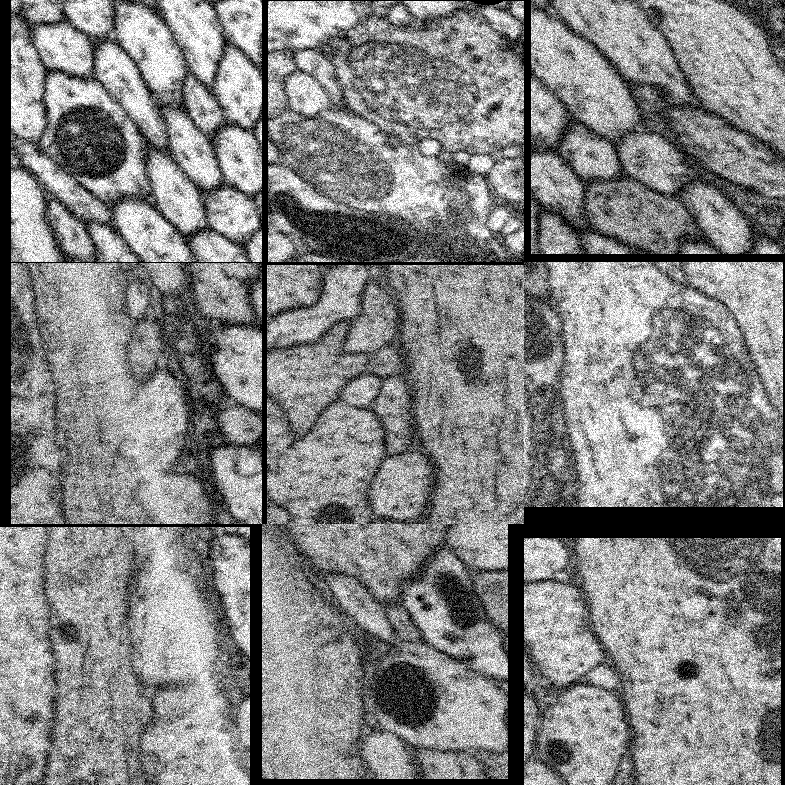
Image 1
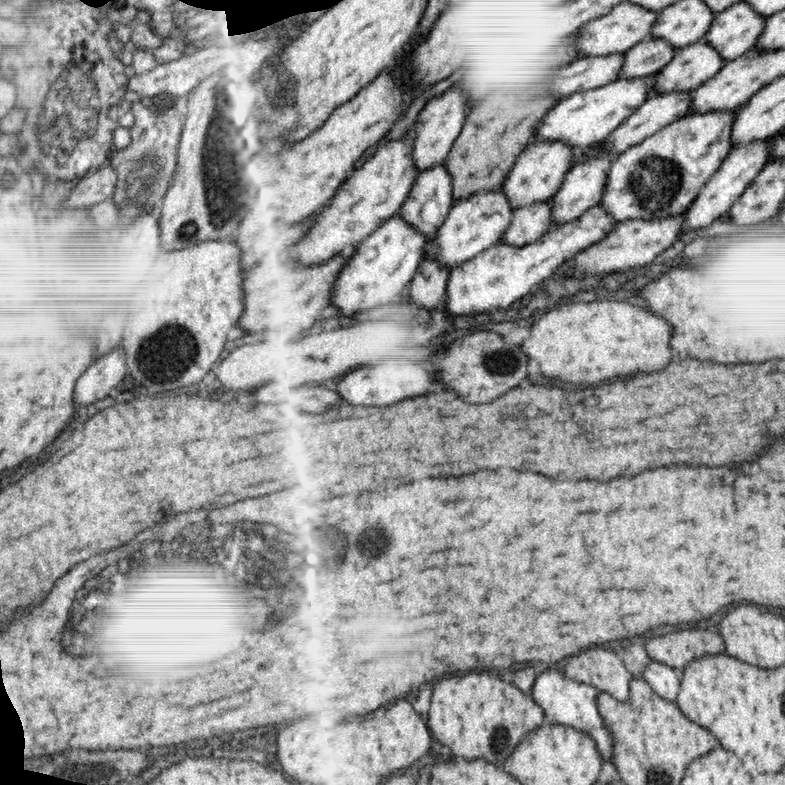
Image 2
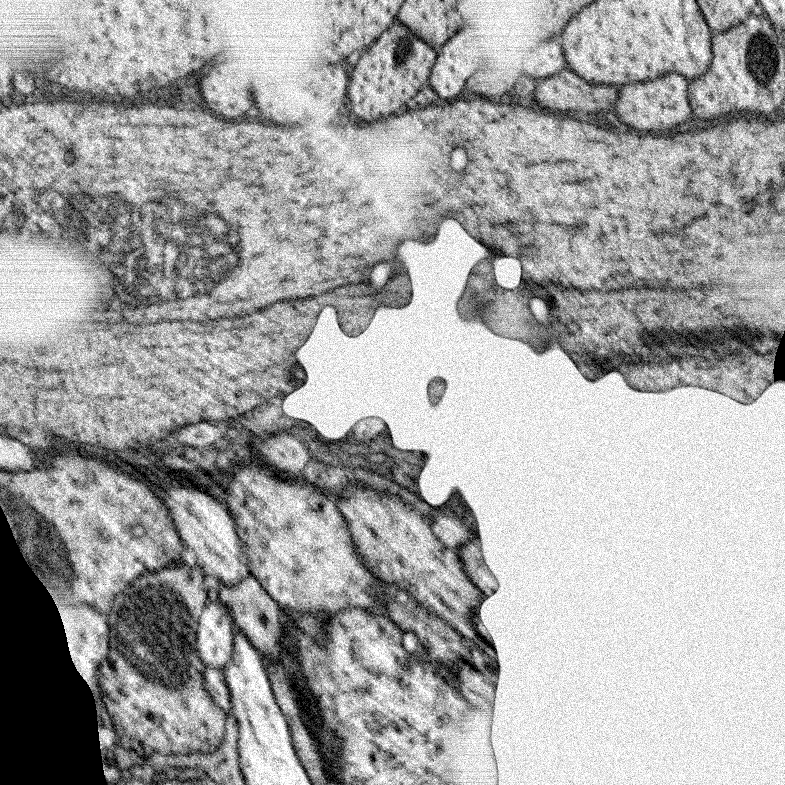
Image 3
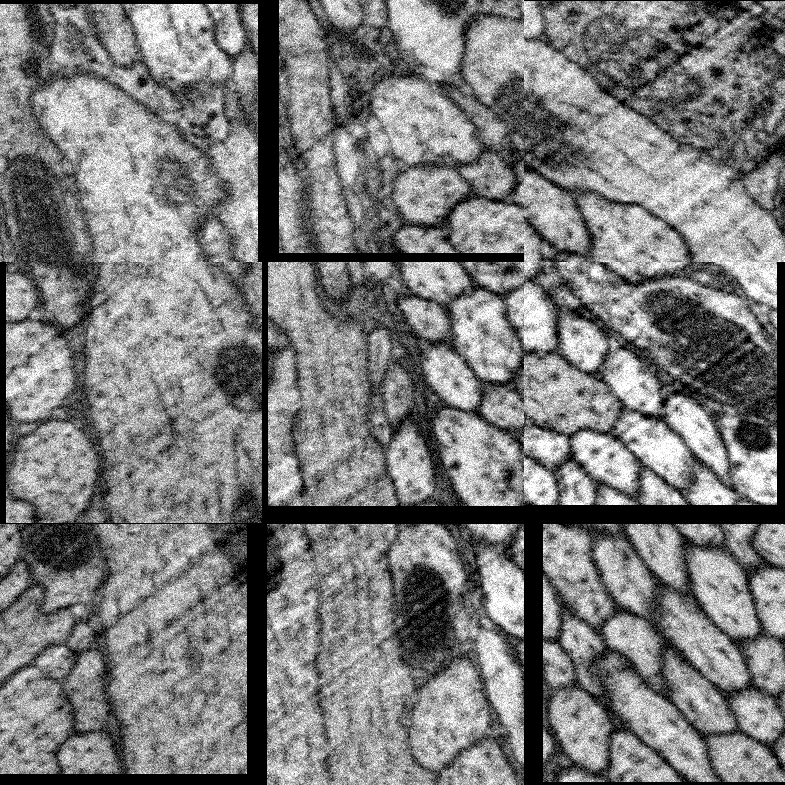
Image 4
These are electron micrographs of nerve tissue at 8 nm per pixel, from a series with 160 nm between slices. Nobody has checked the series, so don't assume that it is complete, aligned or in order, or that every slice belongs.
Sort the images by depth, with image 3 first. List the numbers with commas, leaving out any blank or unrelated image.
3, 2, 1, 4

